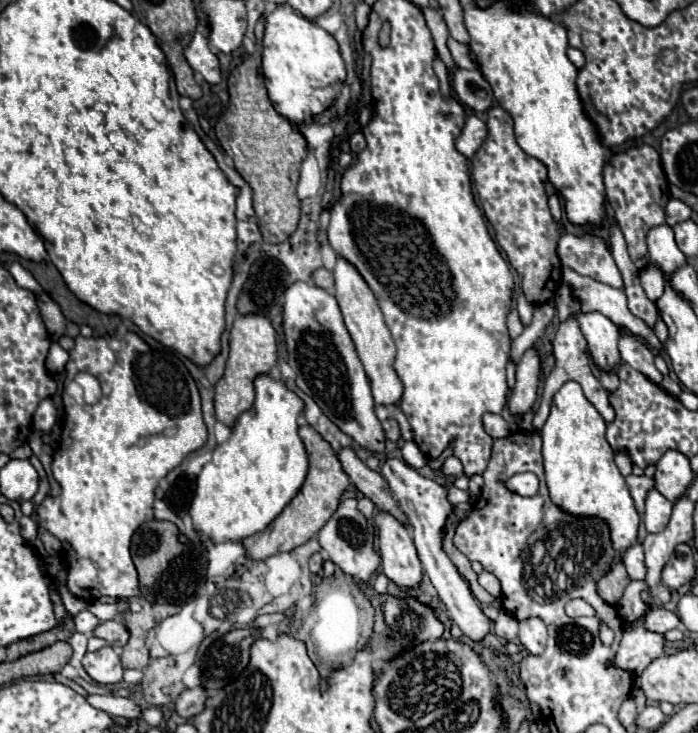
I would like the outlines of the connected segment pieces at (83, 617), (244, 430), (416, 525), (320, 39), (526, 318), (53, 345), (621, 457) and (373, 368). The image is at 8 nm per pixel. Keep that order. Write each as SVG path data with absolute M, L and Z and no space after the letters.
M84 609L74 617L74 623L76 623L76 631L80 631L84 635L92 635L92 631L100 625L100 619L96 615L92 615L88 609Z
M258 375L254 389L256 401L250 415L240 415L232 437L214 449L212 461L196 477L190 517L198 535L210 543L242 541L266 529L298 493L308 471L308 455L296 423L304 409L302 399L270 375Z
M390 457L382 463L380 473L384 475L384 479L388 481L394 497L398 499L398 505L402 507L402 511L408 517L408 523L412 525L412 533L414 533L414 545L418 551L418 557L424 565L426 575L430 577L432 585L438 591L438 597L442 599L442 603L446 605L446 611L450 613L452 621L462 629L464 635L468 635L472 641L482 641L484 635L490 631L490 619L482 613L480 603L474 599L468 583L464 581L464 577L458 573L458 569L454 567L454 563L448 559L448 555L442 551L442 537L444 537L444 523L446 517L452 511L452 505L446 501L446 487L438 485L436 481L430 481L422 475L418 475L408 463L404 463L402 459Z
M278 5L266 15L262 69L274 109L296 125L322 115L338 99L346 81L346 67L336 39L314 21L290 9L290 5Z
M520 293L520 295L518 295L518 313L520 313L520 319L522 319L524 325L530 323L532 311L534 311L534 305L524 297L524 293Z
M50 341L50 351L48 351L48 357L46 357L46 367L50 371L58 371L62 373L64 371L64 365L67 364L69 359L69 353L66 353L56 341Z
M622 449L622 451L616 453L616 465L618 465L618 469L620 469L620 473L624 477L632 473L632 459L630 459L630 453L626 449Z
M338 257L338 263L334 267L334 281L336 281L336 299L340 303L344 323L346 323L346 327L352 335L352 341L356 345L358 357L360 357L360 361L366 369L366 375L370 379L374 401L386 403L386 405L400 403L402 393L404 393L404 385L402 385L398 373L394 371L396 345L394 345L392 335L384 323L382 311L378 307L374 293L370 293L370 287L366 285L366 281L362 281L362 275L354 269L354 265L350 265L348 261L342 261L342 257Z

